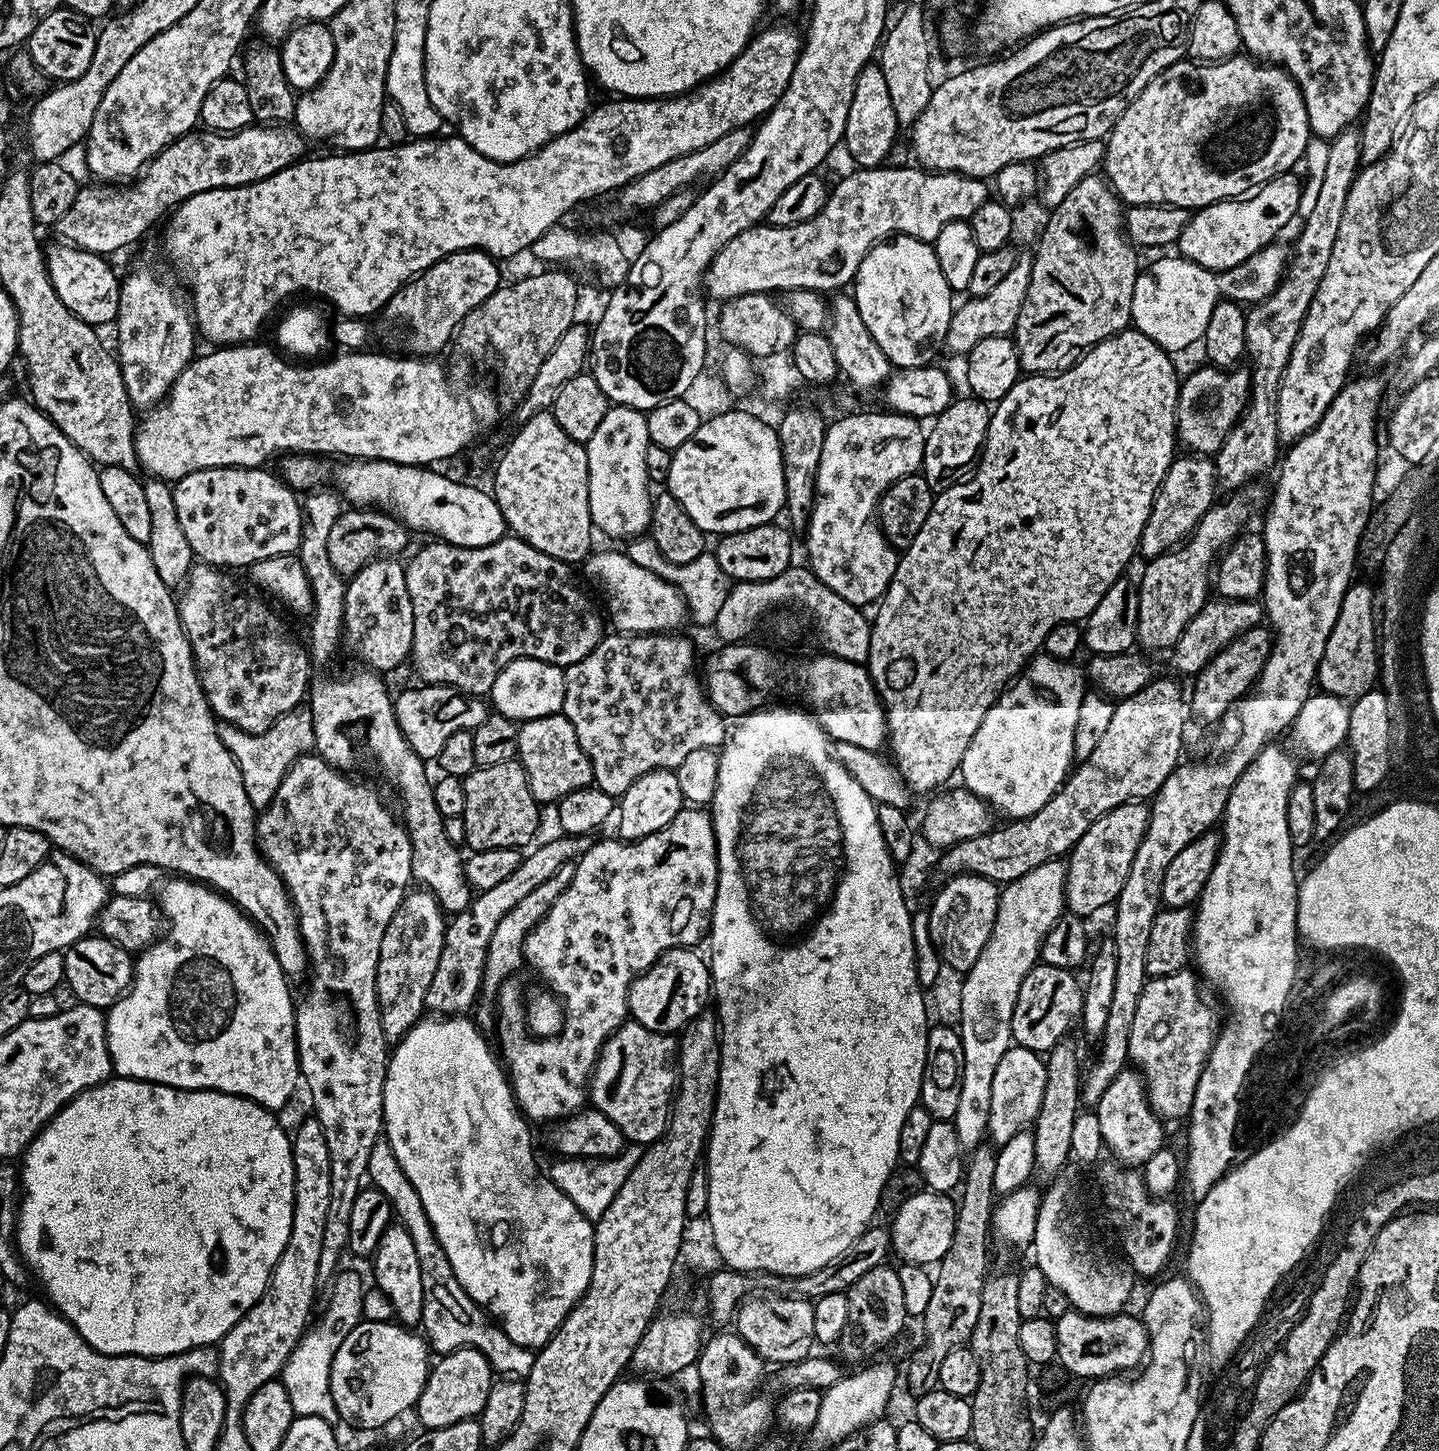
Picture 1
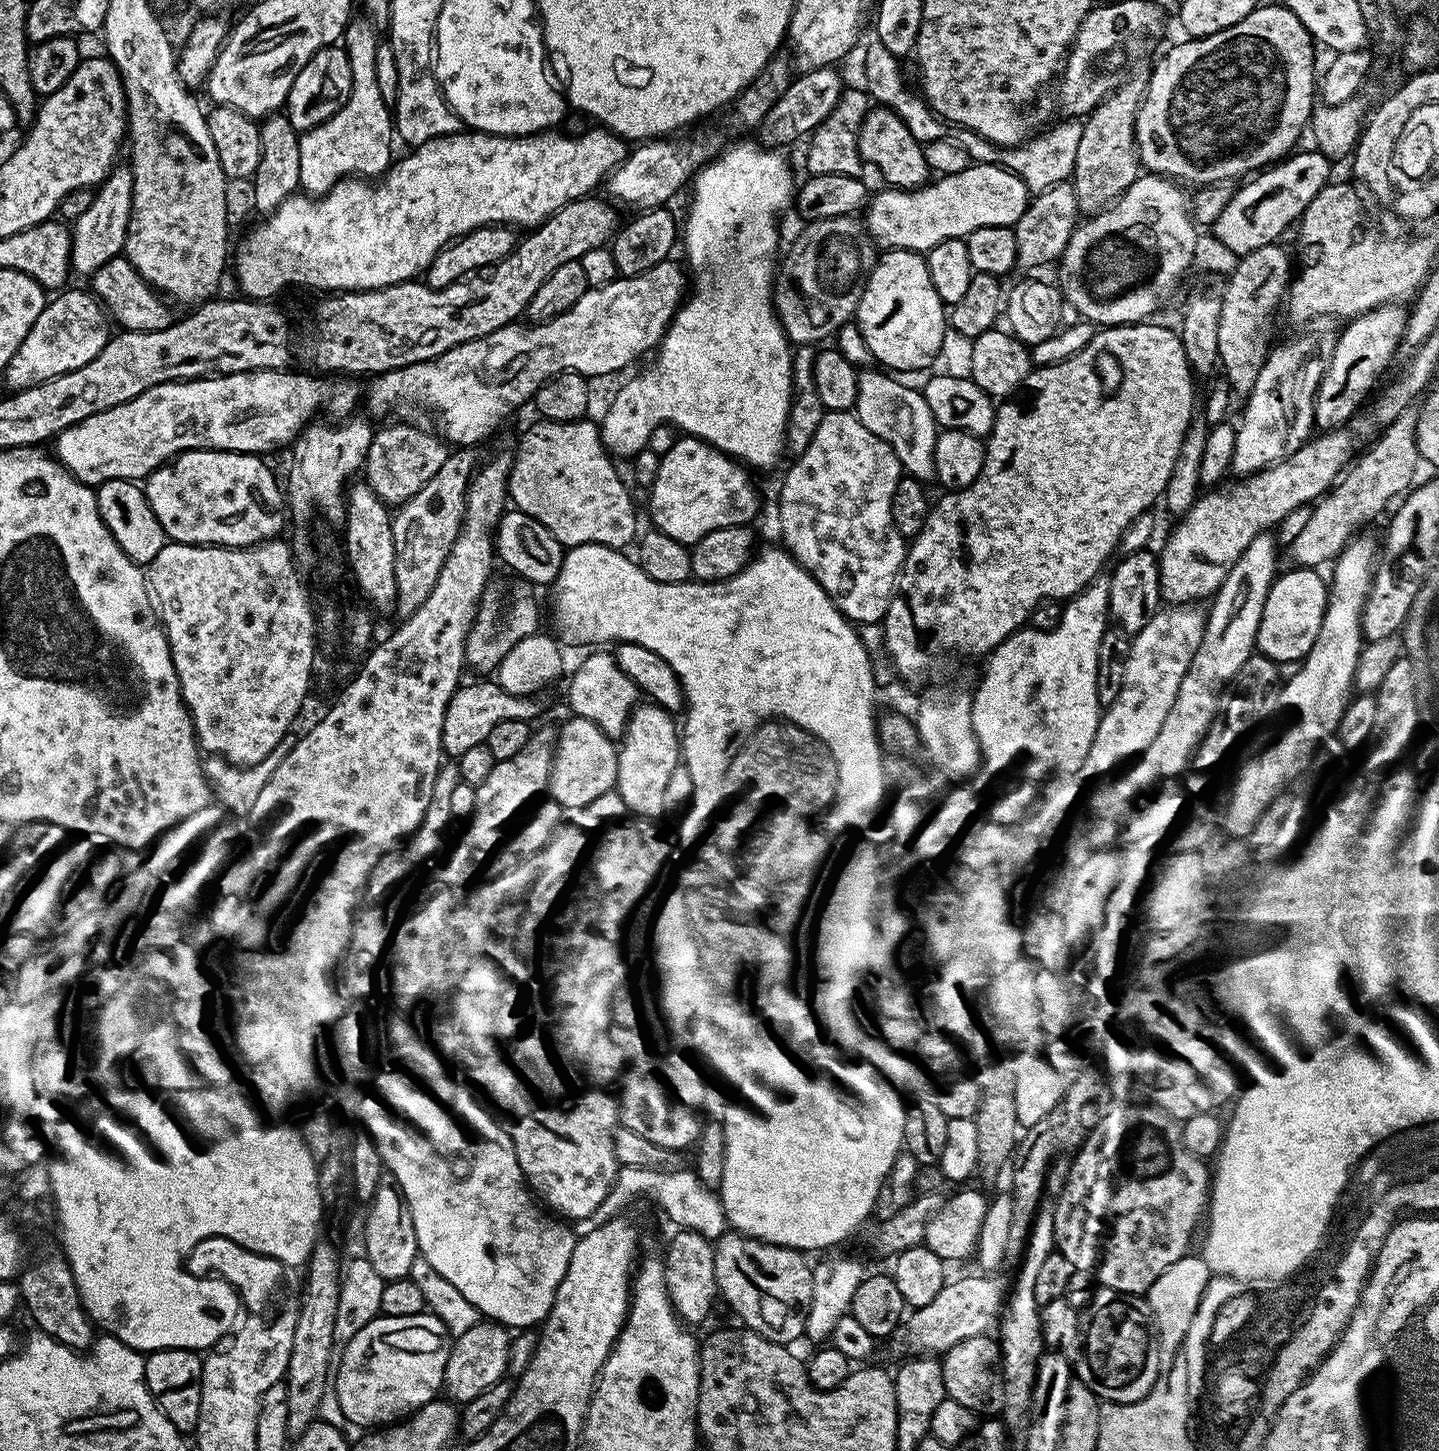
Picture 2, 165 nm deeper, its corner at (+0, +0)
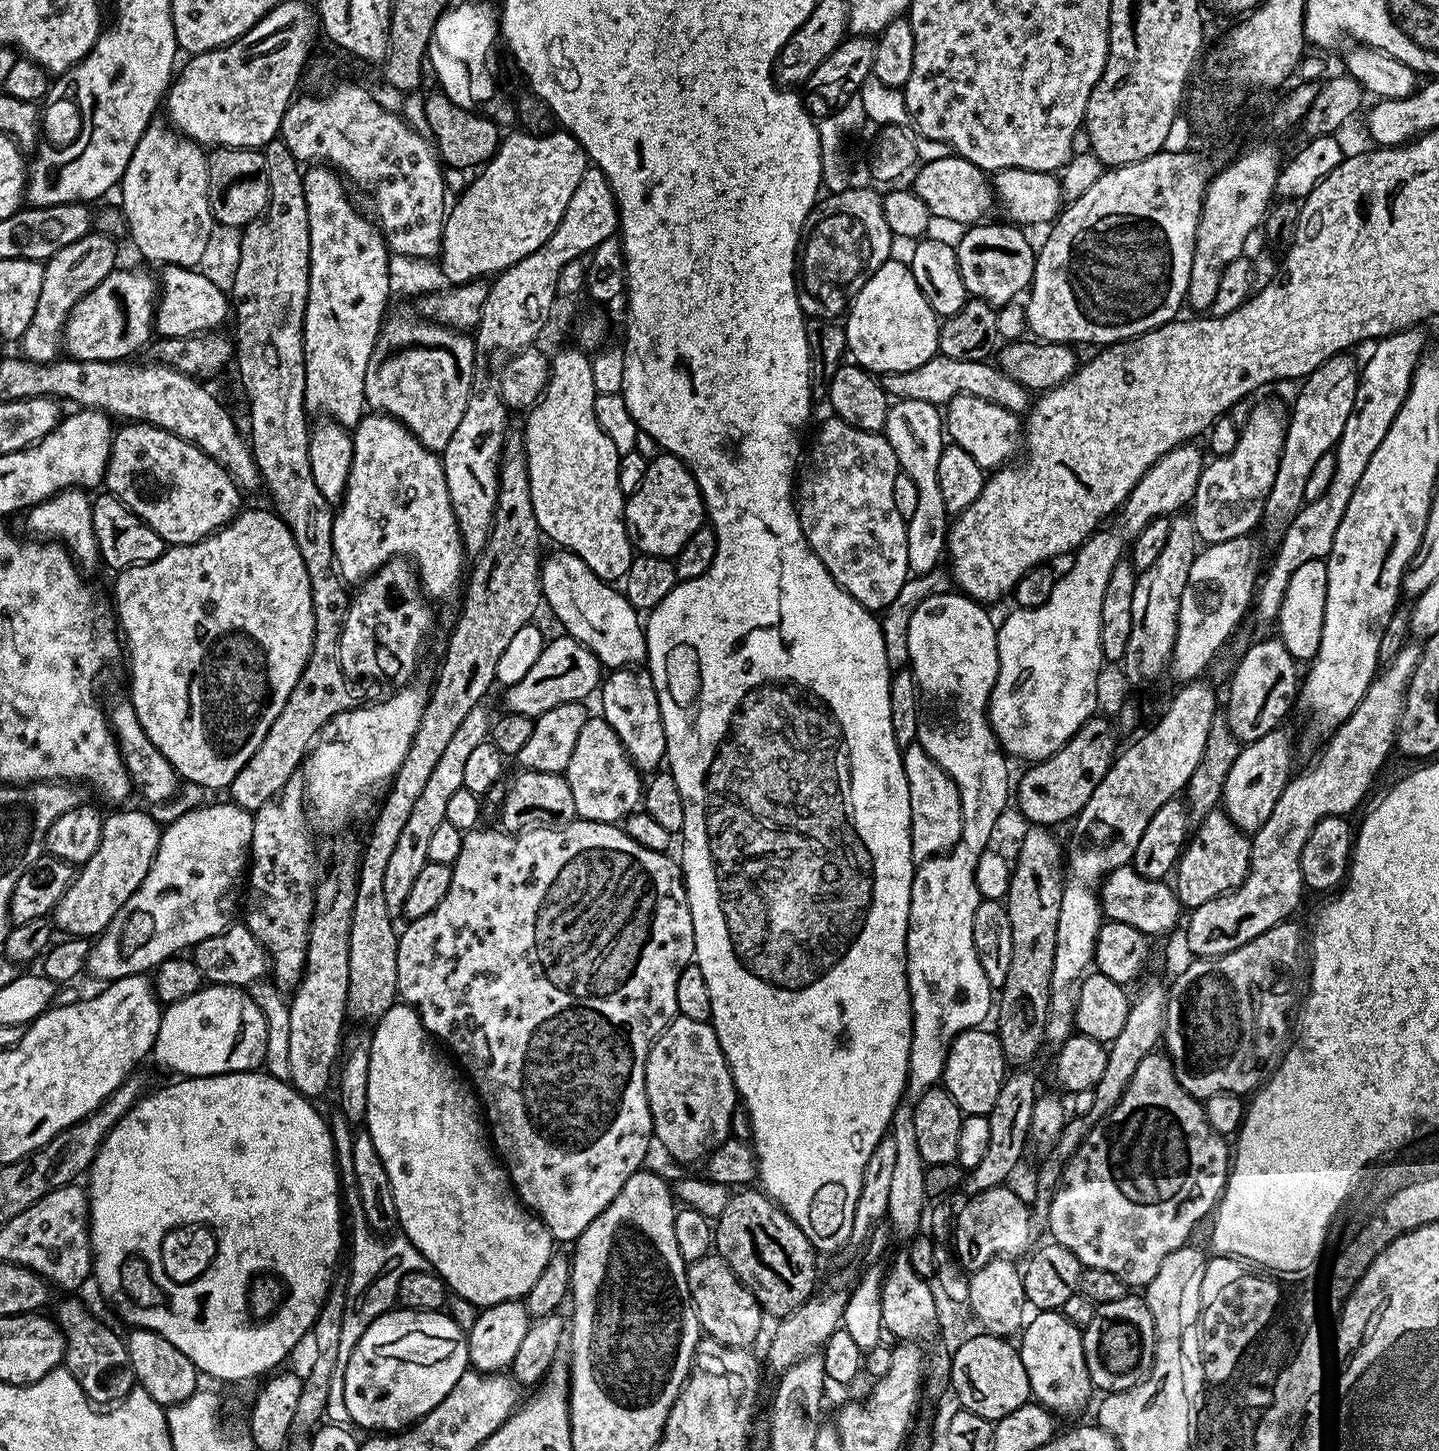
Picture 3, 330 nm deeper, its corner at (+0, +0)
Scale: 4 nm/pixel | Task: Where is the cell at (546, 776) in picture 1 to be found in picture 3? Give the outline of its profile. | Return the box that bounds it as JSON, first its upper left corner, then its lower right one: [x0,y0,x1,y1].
[566,718,642,824]

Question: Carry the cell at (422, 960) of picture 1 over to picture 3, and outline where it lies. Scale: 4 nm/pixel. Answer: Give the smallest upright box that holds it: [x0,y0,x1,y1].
[386,706,494,910]

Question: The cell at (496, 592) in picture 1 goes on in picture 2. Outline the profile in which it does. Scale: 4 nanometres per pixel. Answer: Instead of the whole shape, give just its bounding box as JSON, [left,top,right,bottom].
[464,586,541,673]

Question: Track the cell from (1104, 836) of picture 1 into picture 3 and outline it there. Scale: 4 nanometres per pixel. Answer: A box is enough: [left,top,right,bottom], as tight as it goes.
[1226,638,1298,745]

